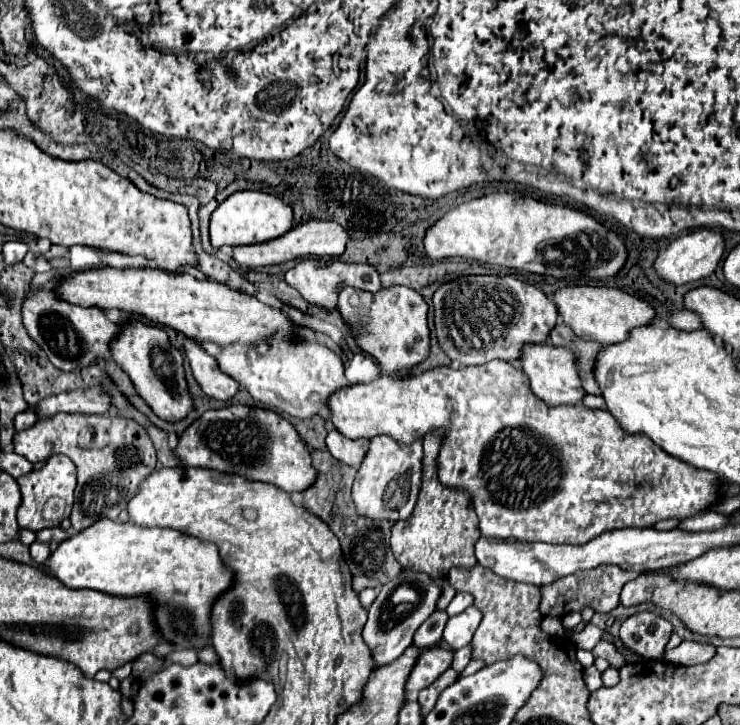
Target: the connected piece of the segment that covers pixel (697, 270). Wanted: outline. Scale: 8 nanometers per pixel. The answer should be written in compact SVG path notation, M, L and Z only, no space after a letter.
M696 229L692 233L678 237L664 251L660 251L660 255L654 263L654 269L662 279L666 279L674 285L684 285L684 283L698 281L702 277L712 275L716 271L722 255L724 255L724 237L712 229Z

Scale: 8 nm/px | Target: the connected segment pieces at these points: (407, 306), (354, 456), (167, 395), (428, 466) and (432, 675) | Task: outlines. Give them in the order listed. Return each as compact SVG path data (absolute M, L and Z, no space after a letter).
M394 285L388 289L382 289L378 293L366 293L366 291L354 291L352 287L344 287L342 295L338 299L338 311L344 319L344 323L348 325L348 329L352 331L356 345L370 355L372 359L376 359L376 365L380 367L382 373L392 373L396 377L400 377L402 373L410 373L418 363L426 361L430 355L430 329L428 329L428 305L422 299L422 295L414 289L402 287L402 285Z
M330 431L326 437L326 447L334 459L350 467L358 467L366 457L368 439L346 439L338 431Z
M130 321L122 327L114 343L110 343L110 349L112 359L128 373L130 381L134 383L136 393L162 421L182 421L194 409L194 399L184 375L182 353L168 341L168 335L162 329L144 325L140 321Z
M432 429L424 437L424 459L422 459L422 489L418 495L418 503L412 515L404 521L396 521L392 527L390 547L394 557L402 563L404 569L424 571L428 575L446 575L452 567L470 569L476 563L474 543L478 541L480 527L470 495L454 487L446 487L438 479L438 453L442 447L444 433L440 429Z
M450 649L424 651L408 677L406 691L410 695L414 695L414 693L418 695L422 689L426 689L430 683L434 683L452 665L452 655L454 655L454 651L450 651Z

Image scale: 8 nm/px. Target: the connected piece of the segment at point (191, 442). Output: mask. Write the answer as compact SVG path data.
M248 405L206 411L180 435L174 453L190 467L234 473L250 481L276 485L286 493L306 491L314 485L318 475L312 467L310 449L304 445L292 423L274 411Z

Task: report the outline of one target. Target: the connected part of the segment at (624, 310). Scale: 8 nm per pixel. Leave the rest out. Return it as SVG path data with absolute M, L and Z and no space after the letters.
M562 287L554 295L558 313L562 321L574 329L574 333L582 339L594 339L602 345L614 345L622 343L630 337L630 331L636 327L650 325L656 317L656 309L640 299L634 297L622 289L610 289L610 287Z

